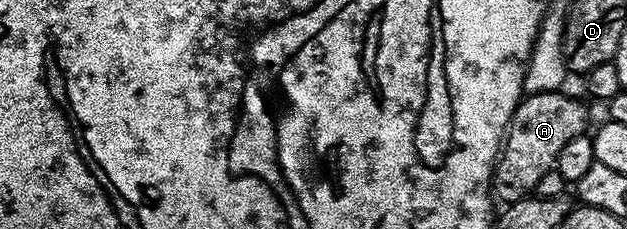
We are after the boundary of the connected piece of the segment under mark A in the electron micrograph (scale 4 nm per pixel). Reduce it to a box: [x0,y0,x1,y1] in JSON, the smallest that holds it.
[492,90,587,205]

